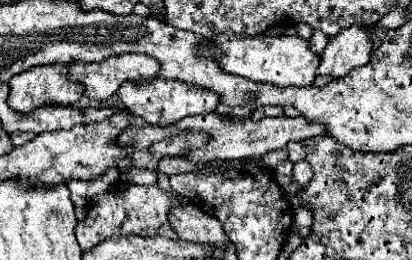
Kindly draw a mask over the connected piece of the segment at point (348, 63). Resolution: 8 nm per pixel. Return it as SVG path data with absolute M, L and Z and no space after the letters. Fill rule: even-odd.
M366 27L342 29L326 45L316 75L330 75L334 79L348 75L352 69L366 65L372 55L372 33Z

